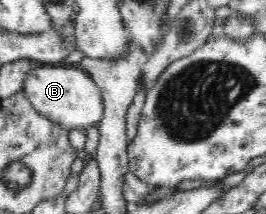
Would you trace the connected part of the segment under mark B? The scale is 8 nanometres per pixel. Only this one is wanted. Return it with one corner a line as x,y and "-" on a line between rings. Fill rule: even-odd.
37,64
26,73
21,91
26,94
30,105
34,106
40,115
69,130
87,129
97,125
104,113
102,92
98,85
86,70
77,69
69,64
60,67

